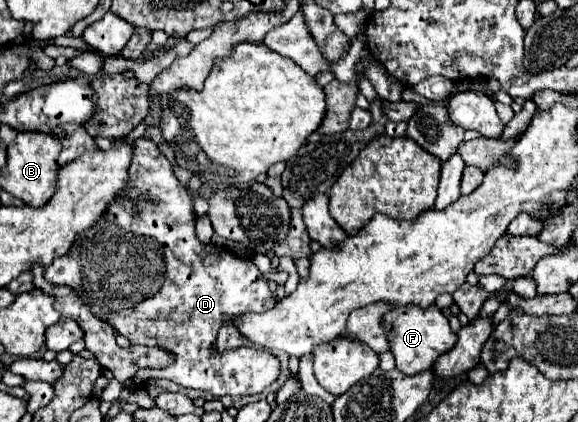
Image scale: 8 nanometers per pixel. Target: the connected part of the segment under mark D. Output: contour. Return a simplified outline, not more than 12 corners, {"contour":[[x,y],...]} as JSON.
{"contour":[[146,138],[124,200],[44,276],[130,344],[136,380],[260,394],[266,350],[220,326],[276,304],[252,260],[194,232]]}

